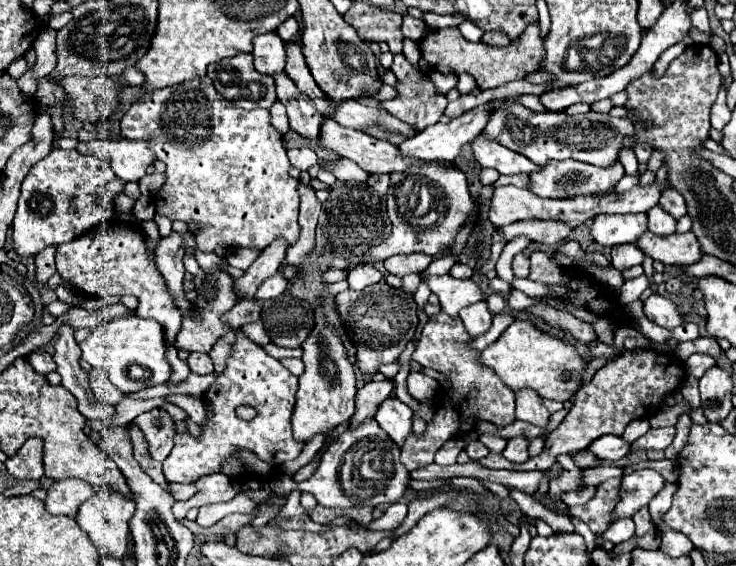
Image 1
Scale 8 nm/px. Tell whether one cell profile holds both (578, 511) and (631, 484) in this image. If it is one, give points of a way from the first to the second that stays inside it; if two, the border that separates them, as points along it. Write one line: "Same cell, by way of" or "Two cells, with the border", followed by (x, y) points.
Two cells, with the border (613, 522), (613, 519), (610, 516), (613, 511), (613, 506), (617, 503), (617, 496), (619, 495), (621, 479)

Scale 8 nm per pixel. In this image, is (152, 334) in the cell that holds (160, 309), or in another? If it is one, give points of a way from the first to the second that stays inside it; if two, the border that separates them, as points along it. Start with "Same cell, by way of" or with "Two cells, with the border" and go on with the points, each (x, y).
Two cells, with the border (134, 313), (142, 319), (156, 320), (163, 327), (165, 344), (167, 345), (165, 358), (172, 370), (172, 374), (166, 382)

